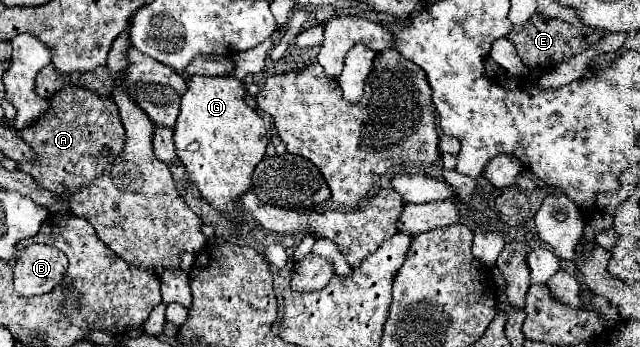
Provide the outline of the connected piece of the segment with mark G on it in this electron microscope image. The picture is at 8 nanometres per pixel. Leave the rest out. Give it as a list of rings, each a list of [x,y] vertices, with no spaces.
[[[192,76],[174,126],[178,158],[200,188],[202,198],[236,220],[242,214],[234,210],[234,202],[252,186],[254,166],[264,158],[268,144],[264,120],[244,102],[246,92],[246,86],[234,76]]]

